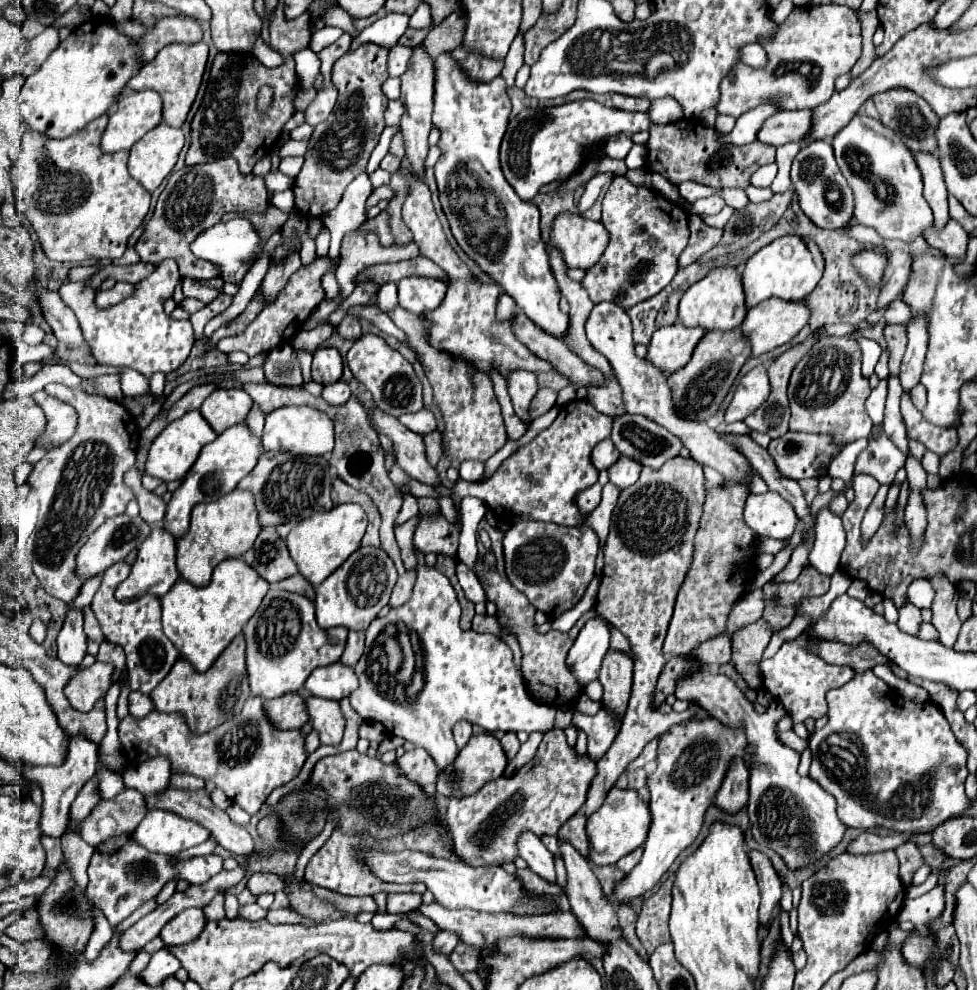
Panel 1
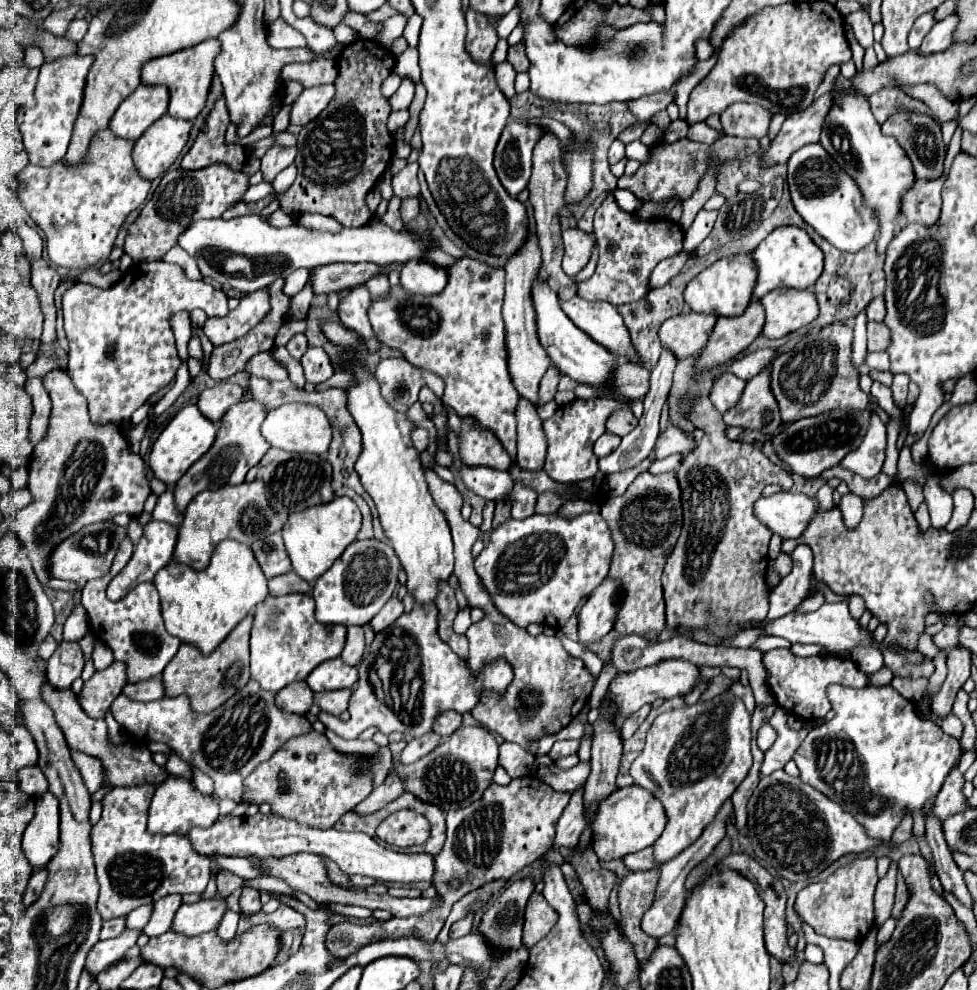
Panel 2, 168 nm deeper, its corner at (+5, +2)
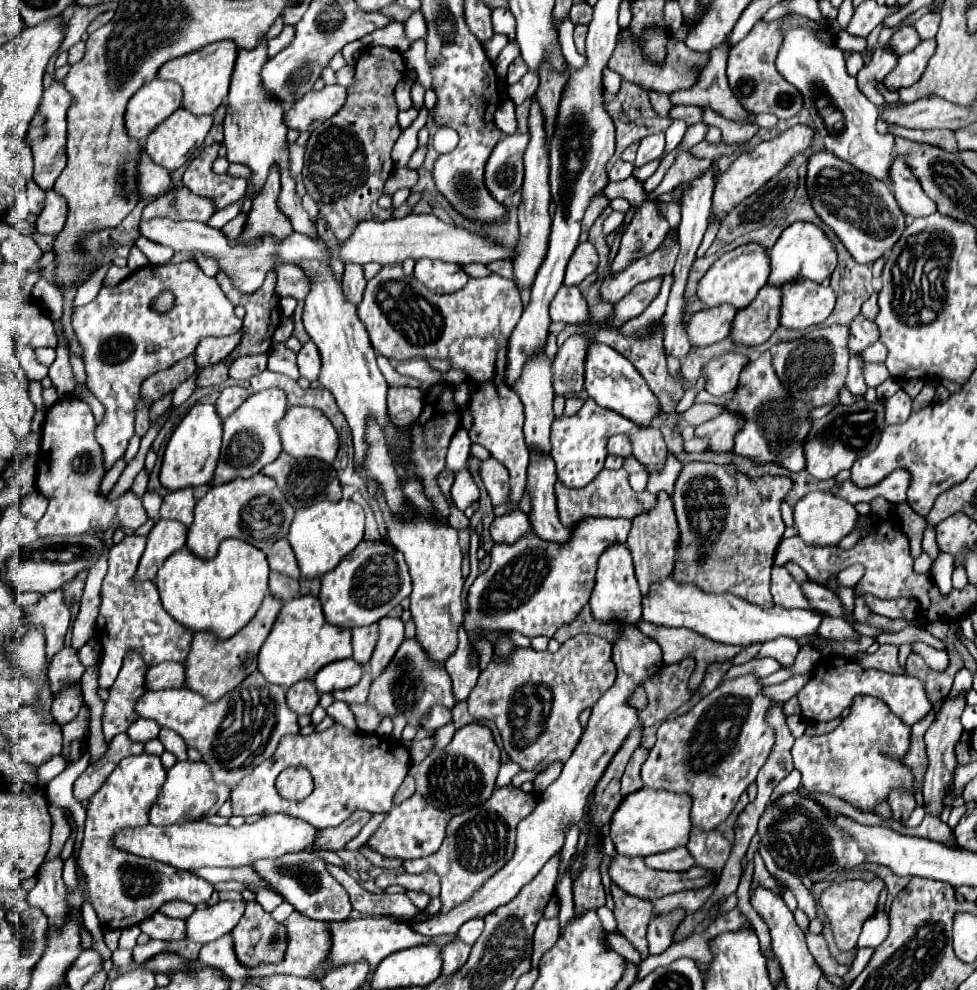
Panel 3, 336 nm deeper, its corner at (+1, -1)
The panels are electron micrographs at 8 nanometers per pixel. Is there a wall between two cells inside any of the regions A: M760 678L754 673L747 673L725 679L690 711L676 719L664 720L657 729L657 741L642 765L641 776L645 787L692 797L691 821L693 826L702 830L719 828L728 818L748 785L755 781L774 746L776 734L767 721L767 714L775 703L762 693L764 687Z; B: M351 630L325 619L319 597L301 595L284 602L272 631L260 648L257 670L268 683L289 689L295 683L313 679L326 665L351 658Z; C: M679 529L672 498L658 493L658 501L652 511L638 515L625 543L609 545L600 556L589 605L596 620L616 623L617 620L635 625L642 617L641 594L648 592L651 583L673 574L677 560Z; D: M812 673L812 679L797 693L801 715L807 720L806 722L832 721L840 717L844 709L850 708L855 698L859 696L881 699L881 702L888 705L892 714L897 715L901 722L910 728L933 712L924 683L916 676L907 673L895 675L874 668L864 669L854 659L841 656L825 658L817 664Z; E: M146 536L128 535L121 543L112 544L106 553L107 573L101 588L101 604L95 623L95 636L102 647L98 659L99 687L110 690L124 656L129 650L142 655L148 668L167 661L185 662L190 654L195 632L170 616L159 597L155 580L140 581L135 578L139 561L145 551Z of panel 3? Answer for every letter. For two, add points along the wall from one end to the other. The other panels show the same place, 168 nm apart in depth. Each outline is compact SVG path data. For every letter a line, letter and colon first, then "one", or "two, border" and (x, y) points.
A: one
B: one
C: two, border (625, 543), (631, 555), (634, 576), (642, 592)
D: one
E: one

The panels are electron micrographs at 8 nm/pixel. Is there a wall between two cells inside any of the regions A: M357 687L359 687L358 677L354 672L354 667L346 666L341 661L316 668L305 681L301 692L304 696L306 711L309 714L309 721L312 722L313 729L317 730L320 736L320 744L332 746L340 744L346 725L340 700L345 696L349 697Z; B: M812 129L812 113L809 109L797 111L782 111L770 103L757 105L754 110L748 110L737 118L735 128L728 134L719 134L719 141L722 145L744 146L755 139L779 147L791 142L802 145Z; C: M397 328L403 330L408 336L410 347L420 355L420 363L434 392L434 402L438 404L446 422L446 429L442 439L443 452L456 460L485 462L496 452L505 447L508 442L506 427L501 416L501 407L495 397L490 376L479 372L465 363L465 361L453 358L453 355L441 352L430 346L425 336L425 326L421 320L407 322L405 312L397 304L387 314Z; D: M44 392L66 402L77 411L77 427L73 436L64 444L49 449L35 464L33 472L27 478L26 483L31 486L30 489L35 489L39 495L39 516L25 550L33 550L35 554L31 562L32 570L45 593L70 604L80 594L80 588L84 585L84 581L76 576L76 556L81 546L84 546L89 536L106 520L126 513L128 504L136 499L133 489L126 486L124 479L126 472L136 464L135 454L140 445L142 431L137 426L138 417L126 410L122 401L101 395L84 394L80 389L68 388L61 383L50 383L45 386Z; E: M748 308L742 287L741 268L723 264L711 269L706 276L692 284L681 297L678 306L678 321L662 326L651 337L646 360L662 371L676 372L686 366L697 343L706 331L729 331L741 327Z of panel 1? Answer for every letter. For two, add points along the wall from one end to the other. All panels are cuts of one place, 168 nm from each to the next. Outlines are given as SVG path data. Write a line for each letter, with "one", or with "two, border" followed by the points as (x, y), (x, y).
A: two, border (304, 696), (309, 694), (339, 701)
B: two, border (781, 110), (769, 115), (761, 123), (756, 134), (757, 138)
C: one
D: one
E: two, border (678, 321), (680, 320), (689, 326), (699, 326), (705, 331)

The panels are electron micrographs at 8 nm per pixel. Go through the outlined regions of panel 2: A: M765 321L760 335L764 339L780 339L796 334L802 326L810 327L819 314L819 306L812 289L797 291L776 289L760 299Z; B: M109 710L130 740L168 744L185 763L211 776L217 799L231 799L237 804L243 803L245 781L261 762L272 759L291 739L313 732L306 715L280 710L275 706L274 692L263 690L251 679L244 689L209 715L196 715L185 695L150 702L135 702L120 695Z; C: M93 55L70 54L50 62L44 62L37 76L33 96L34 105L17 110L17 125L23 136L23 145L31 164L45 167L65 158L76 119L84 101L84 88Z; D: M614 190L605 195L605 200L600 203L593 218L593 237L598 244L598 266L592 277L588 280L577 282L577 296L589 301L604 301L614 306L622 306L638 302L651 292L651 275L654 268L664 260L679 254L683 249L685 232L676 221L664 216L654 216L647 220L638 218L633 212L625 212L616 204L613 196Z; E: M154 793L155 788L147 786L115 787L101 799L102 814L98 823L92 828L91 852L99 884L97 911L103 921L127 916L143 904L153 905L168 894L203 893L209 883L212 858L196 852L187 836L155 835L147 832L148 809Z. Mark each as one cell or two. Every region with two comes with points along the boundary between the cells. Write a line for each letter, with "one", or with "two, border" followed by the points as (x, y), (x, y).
A: one
B: one
C: one
D: one
E: one

